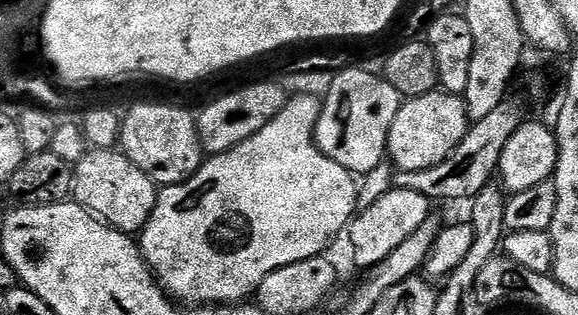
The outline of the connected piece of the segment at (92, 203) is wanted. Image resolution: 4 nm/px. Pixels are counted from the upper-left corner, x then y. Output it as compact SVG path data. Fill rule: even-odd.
M91 148L78 160L77 165L73 166L72 170L72 197L77 204L84 206L98 220L106 222L106 224L112 226L114 229L119 229L121 233L131 235L141 234L143 227L148 223L148 219L156 207L156 199L158 198L160 189L148 175L144 175L144 171L140 171L140 167L136 167L136 163L132 163L125 153L119 151L117 148Z

